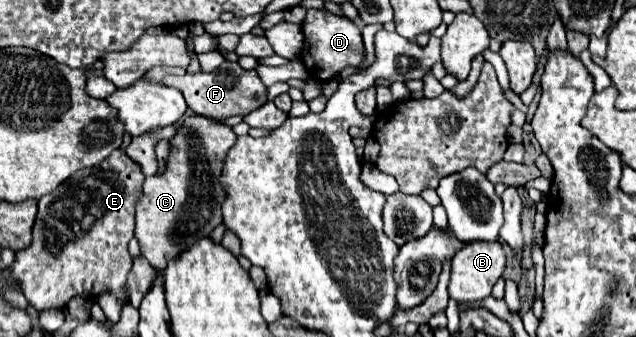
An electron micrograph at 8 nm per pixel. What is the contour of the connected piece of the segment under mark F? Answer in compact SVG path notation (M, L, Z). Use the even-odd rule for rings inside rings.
M223 62L213 72L197 72L187 76L165 76L163 84L177 88L183 96L187 106L201 116L225 120L229 116L245 116L251 110L263 106L267 102L267 86L261 82L257 70L245 70L239 66L239 62Z

